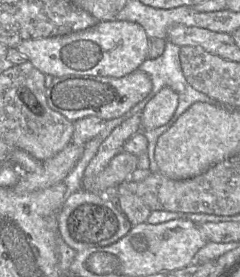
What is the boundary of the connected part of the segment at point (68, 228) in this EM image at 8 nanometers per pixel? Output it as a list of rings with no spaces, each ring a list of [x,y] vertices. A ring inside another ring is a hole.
[[[80,189],[66,196],[64,203],[57,216],[57,232],[63,241],[76,252],[94,247],[111,245],[124,237],[133,227],[122,210],[118,210],[108,199],[108,193],[93,193]]]

